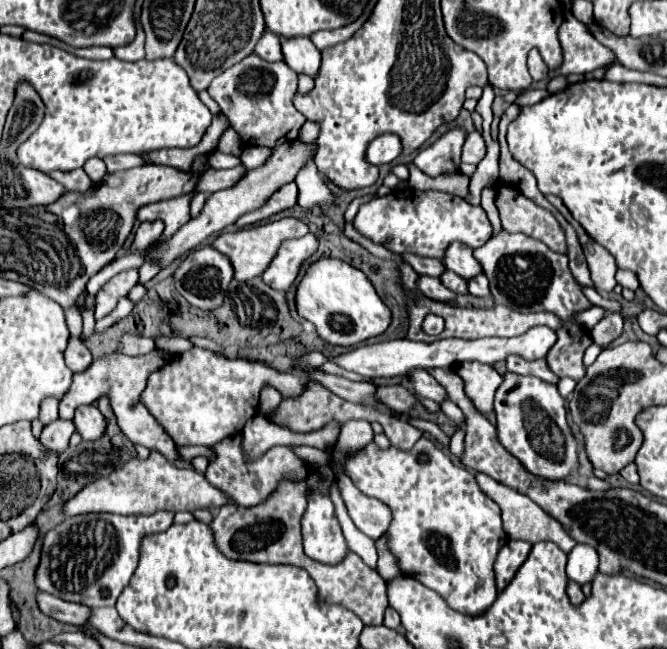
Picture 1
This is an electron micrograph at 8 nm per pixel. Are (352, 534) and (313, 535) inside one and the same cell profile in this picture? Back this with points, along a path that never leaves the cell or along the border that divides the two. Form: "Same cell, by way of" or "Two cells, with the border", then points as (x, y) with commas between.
Two cells, with the border (335, 478), (329, 487), (329, 497), (333, 502), (336, 518), (340, 523), (342, 532), (344, 532), (344, 538), (346, 538), (350, 550)

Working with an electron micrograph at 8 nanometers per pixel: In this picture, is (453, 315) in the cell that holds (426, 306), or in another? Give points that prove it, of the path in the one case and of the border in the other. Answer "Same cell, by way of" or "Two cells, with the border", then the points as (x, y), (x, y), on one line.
Same cell, by way of (439, 311)

